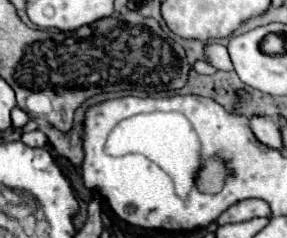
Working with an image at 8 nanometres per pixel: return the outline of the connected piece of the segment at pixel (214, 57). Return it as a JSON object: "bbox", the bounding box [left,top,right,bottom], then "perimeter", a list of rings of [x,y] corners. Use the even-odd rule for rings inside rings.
{"bbox":[204,43,232,71],"perimeter":[[[210,43],[210,45],[204,45],[204,53],[206,53],[206,61],[220,69],[220,71],[232,71],[232,61],[228,57],[228,51],[224,45],[218,45],[218,43]]]}

